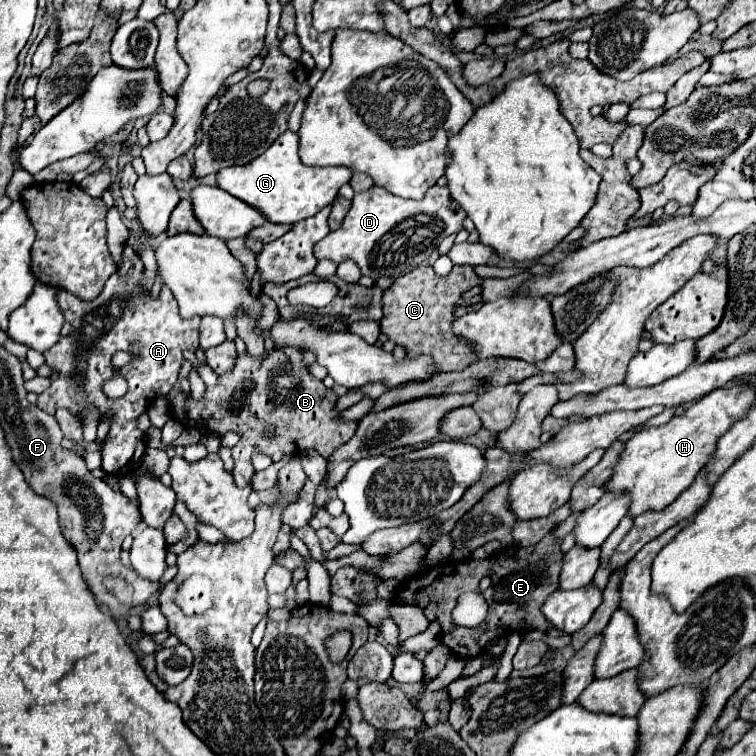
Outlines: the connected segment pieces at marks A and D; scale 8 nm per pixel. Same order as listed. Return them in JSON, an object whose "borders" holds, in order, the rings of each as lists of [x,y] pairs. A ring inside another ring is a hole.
{"borders":[[[[126,246],[122,266],[108,278],[102,294],[90,302],[64,290],[56,292],[56,300],[64,312],[64,320],[72,324],[72,332],[44,352],[52,376],[50,388],[46,388],[36,402],[36,406],[48,414],[54,414],[56,408],[66,408],[80,416],[84,410],[96,408],[102,418],[110,418],[110,430],[104,444],[104,470],[108,474],[130,474],[140,468],[146,452],[146,436],[138,430],[138,418],[154,398],[168,394],[176,384],[178,370],[184,362],[182,350],[194,352],[198,348],[200,318],[194,316],[184,320],[178,312],[178,302],[168,288],[162,288],[158,298],[142,294],[138,284],[128,288],[128,274],[136,280],[132,268],[136,264],[140,266],[140,262],[140,256]],[[118,350],[132,350],[138,358],[120,370],[128,380],[128,392],[118,400],[108,400],[102,392],[102,382],[114,374],[110,358]]],[[[374,186],[355,194],[342,226],[315,244],[314,256],[318,260],[328,258],[336,264],[353,260],[362,275],[370,276],[372,280],[400,276],[416,268],[438,248],[444,240],[444,230],[446,236],[458,234],[464,218],[464,210],[452,200],[448,188],[432,186],[422,200],[404,200],[390,194],[386,188]]]]}

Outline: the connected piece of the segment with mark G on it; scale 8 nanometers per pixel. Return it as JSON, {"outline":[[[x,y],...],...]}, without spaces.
{"outline":[[[284,132],[276,142],[260,154],[256,160],[236,166],[222,168],[218,174],[218,186],[228,194],[244,200],[246,204],[260,210],[272,224],[296,224],[320,212],[324,206],[332,204],[340,186],[350,182],[352,170],[348,168],[310,168],[300,162],[298,156],[298,134]]]}

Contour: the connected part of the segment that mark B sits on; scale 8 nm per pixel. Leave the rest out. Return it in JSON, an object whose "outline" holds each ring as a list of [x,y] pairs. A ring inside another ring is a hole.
{"outline":[[[286,346],[274,348],[274,358],[272,354],[266,354],[264,358],[256,358],[248,352],[238,354],[234,368],[224,376],[218,376],[218,384],[206,388],[200,400],[194,400],[188,392],[178,390],[174,400],[170,400],[170,414],[182,424],[204,424],[216,436],[224,436],[226,432],[240,434],[240,442],[232,448],[232,456],[236,462],[234,482],[244,488],[254,472],[252,452],[256,446],[262,454],[272,456],[276,462],[286,454],[296,454],[310,448],[328,458],[338,446],[348,442],[354,436],[358,422],[346,424],[340,420],[336,402],[338,396],[320,380],[310,376],[310,366],[302,360],[302,352]],[[266,424],[276,426],[276,438],[262,438],[262,428]]]}

